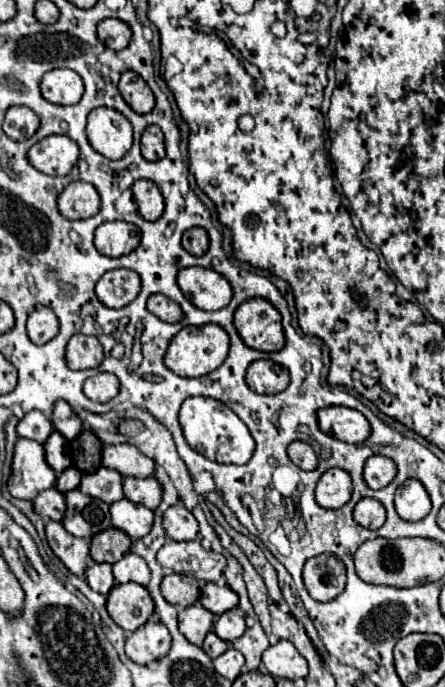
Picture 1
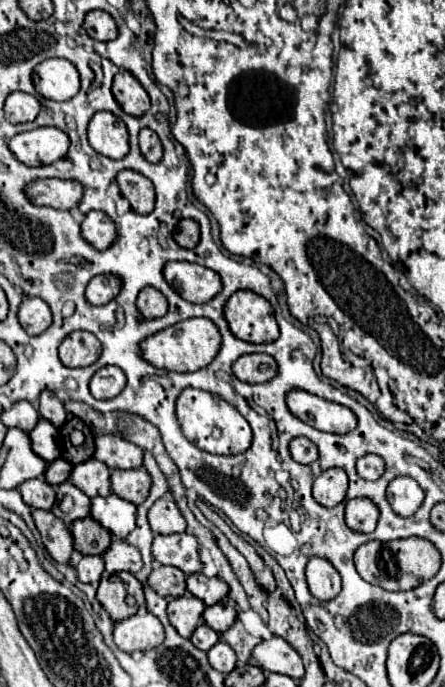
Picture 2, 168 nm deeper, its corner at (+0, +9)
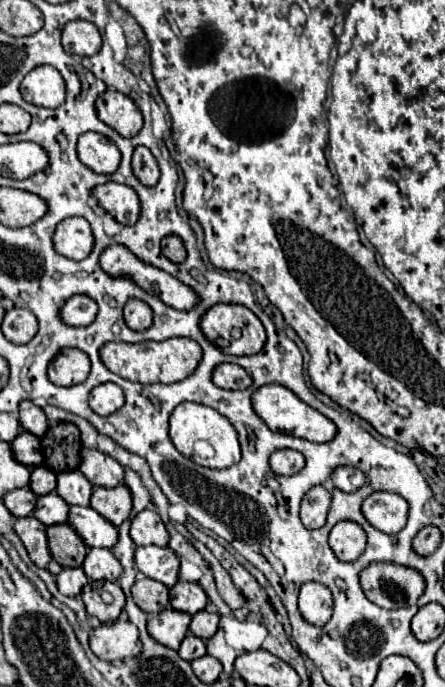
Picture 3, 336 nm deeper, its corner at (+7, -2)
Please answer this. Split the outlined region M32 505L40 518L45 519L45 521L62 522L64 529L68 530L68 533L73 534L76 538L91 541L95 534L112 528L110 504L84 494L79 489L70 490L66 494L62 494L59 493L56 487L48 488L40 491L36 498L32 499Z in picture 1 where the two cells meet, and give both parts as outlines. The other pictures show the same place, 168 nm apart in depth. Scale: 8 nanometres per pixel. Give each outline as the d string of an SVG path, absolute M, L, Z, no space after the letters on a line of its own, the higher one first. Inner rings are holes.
M56 487L40 491L36 498L32 499L32 505L36 514L39 514L39 517L45 521L63 521L64 511L66 511L66 498L65 494L59 493Z
M70 490L65 494L66 511L62 524L76 538L91 541L103 530L112 528L110 504L84 494L81 490Z

